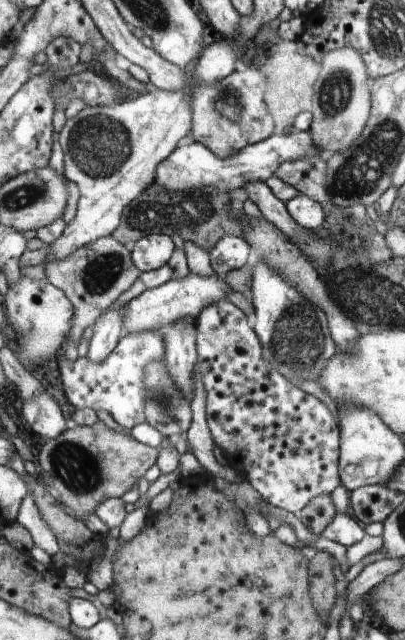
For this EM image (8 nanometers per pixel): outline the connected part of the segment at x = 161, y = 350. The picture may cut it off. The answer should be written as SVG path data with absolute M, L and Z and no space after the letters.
M146 331L138 335L126 335L118 347L100 363L87 356L70 361L60 357L56 365L61 373L64 394L75 409L89 408L107 412L114 422L131 431L146 422L146 365L150 361L160 361L166 356L164 331Z

